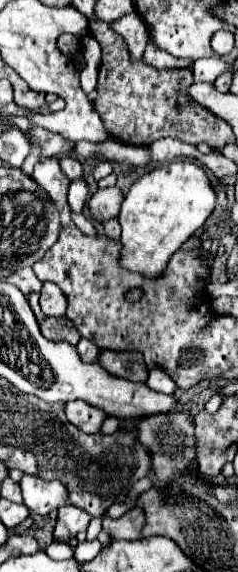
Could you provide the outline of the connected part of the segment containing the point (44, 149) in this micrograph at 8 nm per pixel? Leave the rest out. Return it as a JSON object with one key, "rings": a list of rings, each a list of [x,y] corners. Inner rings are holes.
{"rings":[[[42,127],[30,129],[30,135],[34,137],[34,143],[36,145],[32,145],[32,153],[28,155],[28,159],[22,165],[22,171],[28,177],[32,177],[32,167],[38,161],[38,157],[70,153],[74,149],[74,143],[72,141],[64,141],[64,137],[60,137],[58,133],[52,133],[52,131],[42,129]]]}

